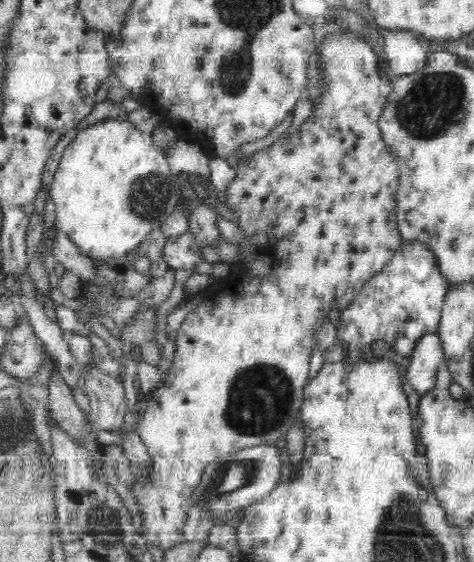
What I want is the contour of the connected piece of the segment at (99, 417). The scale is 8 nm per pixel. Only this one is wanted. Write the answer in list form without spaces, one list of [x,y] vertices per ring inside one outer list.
[[[92,367],[84,378],[86,394],[89,396],[91,408],[88,420],[96,430],[119,431],[124,424],[127,400],[121,379],[110,376],[100,367]]]

